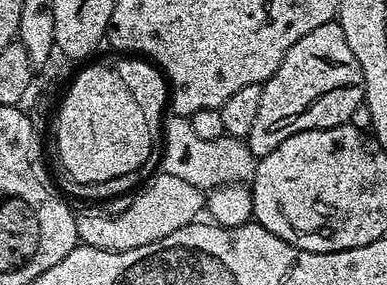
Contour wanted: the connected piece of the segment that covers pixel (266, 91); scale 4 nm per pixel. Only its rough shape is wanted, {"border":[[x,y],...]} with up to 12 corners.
{"border":[[338,21],[285,52],[245,140],[256,159],[350,123],[361,64]]}

